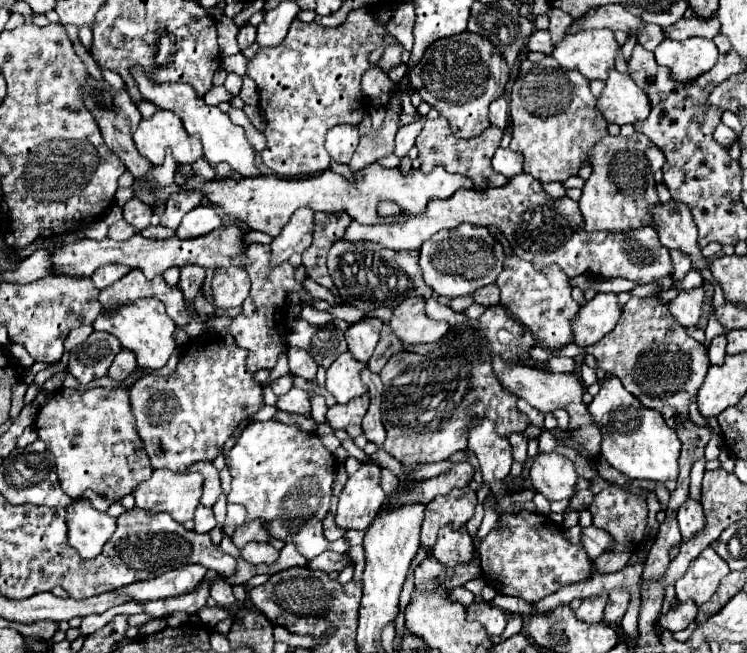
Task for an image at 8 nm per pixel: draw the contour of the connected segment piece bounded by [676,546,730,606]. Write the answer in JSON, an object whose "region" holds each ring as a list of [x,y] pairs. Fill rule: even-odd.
{"region":[[[708,546],[690,562],[688,572],[676,582],[676,598],[680,602],[694,600],[698,606],[710,600],[716,592],[718,582],[730,572],[728,564]]]}

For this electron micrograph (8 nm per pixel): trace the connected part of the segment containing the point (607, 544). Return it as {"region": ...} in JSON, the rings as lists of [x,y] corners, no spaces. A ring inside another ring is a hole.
{"region":[[[588,526],[588,528],[582,528],[582,544],[586,548],[586,554],[590,554],[592,558],[598,558],[600,554],[610,552],[610,548],[614,546],[614,538],[604,530]]]}

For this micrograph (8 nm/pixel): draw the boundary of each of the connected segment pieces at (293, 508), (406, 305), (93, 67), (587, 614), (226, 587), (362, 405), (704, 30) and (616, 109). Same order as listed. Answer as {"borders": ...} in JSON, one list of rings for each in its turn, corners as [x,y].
{"borders":[[[[252,420],[242,430],[234,448],[226,454],[226,464],[232,474],[232,490],[226,496],[228,502],[238,502],[248,510],[248,518],[260,518],[270,524],[270,534],[282,542],[294,542],[302,556],[314,558],[330,548],[330,542],[322,534],[322,520],[328,514],[330,498],[332,498],[332,480],[336,460],[324,448],[318,434],[310,434],[300,430],[298,424],[284,424],[278,420],[258,422]]],[[[414,298],[404,300],[400,306],[396,306],[390,320],[390,328],[404,344],[422,344],[436,342],[440,336],[446,334],[450,326],[448,322],[430,320],[424,314],[424,300]]],[[[78,39],[73,43],[73,46],[76,54],[78,54],[82,62],[84,62],[89,75],[96,79],[102,79],[103,76],[99,69],[99,66],[97,62],[93,59],[90,52],[86,51],[84,46]]],[[[602,592],[598,596],[584,598],[582,606],[576,610],[576,616],[582,622],[602,622],[604,620],[604,606],[608,602],[608,594]]],[[[216,578],[214,582],[212,582],[212,586],[210,586],[210,596],[218,602],[218,606],[222,606],[222,608],[230,608],[234,602],[236,602],[236,598],[234,598],[234,594],[232,594],[232,586],[226,582],[226,580],[222,580],[222,578]]],[[[362,394],[348,404],[334,404],[326,412],[326,422],[332,430],[346,430],[350,424],[362,424],[368,410],[368,394]]],[[[716,14],[710,16],[710,20],[698,18],[698,16],[682,18],[682,20],[678,20],[678,24],[672,24],[670,28],[666,28],[664,34],[666,34],[666,38],[672,38],[672,40],[686,40],[692,36],[713,40],[716,34],[720,34],[720,22],[718,22]]],[[[610,72],[608,80],[606,80],[606,88],[602,90],[600,98],[598,98],[598,112],[602,112],[606,122],[614,122],[614,124],[634,124],[636,120],[644,120],[650,112],[650,100],[648,94],[628,76],[628,74],[620,74],[620,72]]]]}

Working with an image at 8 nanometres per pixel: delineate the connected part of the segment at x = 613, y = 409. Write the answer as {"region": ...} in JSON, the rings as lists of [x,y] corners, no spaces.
{"region":[[[606,374],[600,392],[588,404],[588,412],[602,428],[602,450],[600,454],[610,466],[626,474],[628,478],[668,482],[678,476],[678,456],[680,440],[672,428],[666,426],[660,412],[642,406],[630,392],[624,390],[622,382],[614,374]]]}

